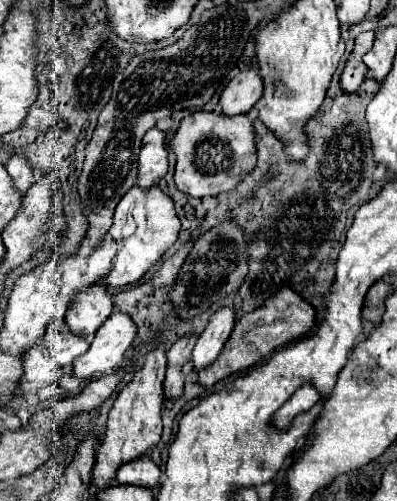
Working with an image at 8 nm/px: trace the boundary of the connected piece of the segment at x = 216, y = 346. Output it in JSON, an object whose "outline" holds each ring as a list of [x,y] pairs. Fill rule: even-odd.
{"outline":[[[220,307],[218,311],[214,311],[208,319],[206,329],[202,331],[192,357],[194,357],[194,369],[204,369],[206,365],[214,363],[214,359],[220,355],[224,343],[228,341],[232,329],[236,323],[236,315],[232,307]]]}

